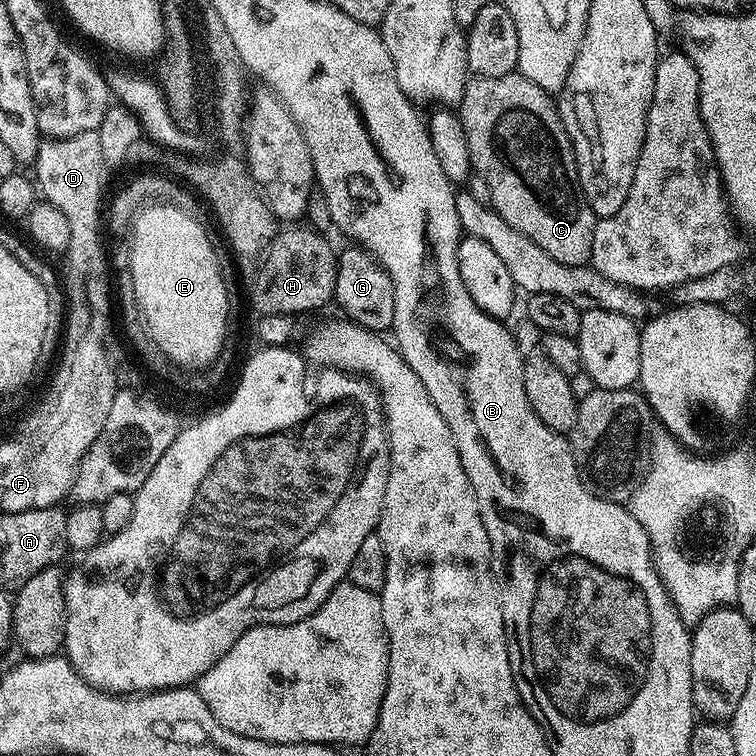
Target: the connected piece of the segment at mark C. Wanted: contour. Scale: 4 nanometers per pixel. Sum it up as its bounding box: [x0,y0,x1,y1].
[458,74,598,266]

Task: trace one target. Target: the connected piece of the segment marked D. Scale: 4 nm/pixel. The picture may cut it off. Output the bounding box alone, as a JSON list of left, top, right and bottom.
[34,132,110,284]

